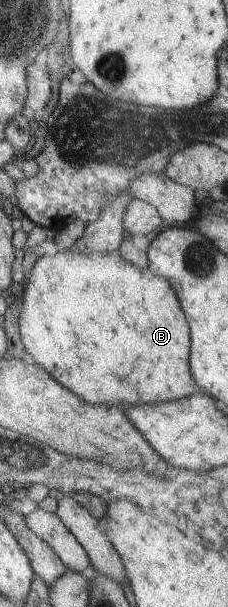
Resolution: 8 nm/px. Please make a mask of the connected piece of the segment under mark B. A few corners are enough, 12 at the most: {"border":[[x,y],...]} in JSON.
{"border":[[115,251],[37,258],[25,350],[88,404],[189,397],[171,284]]}

